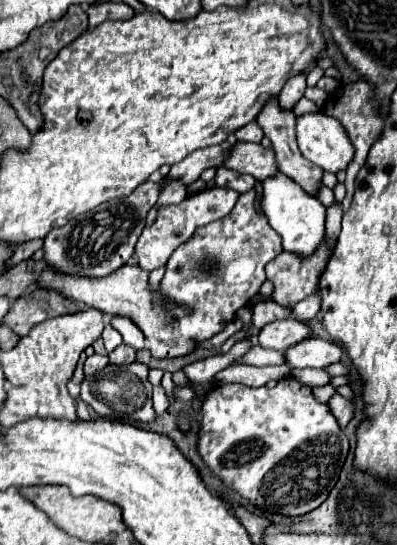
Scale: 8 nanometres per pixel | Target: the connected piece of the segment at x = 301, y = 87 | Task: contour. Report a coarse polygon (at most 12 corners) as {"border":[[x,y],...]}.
{"border":[[305,72],[291,76],[279,94],[283,108],[293,108],[307,88]]}

